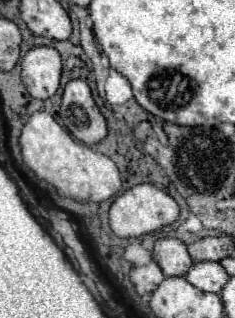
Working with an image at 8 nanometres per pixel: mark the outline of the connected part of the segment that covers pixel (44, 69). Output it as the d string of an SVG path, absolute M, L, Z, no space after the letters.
M34 47L22 61L22 83L36 99L52 97L60 87L62 57L54 47Z

